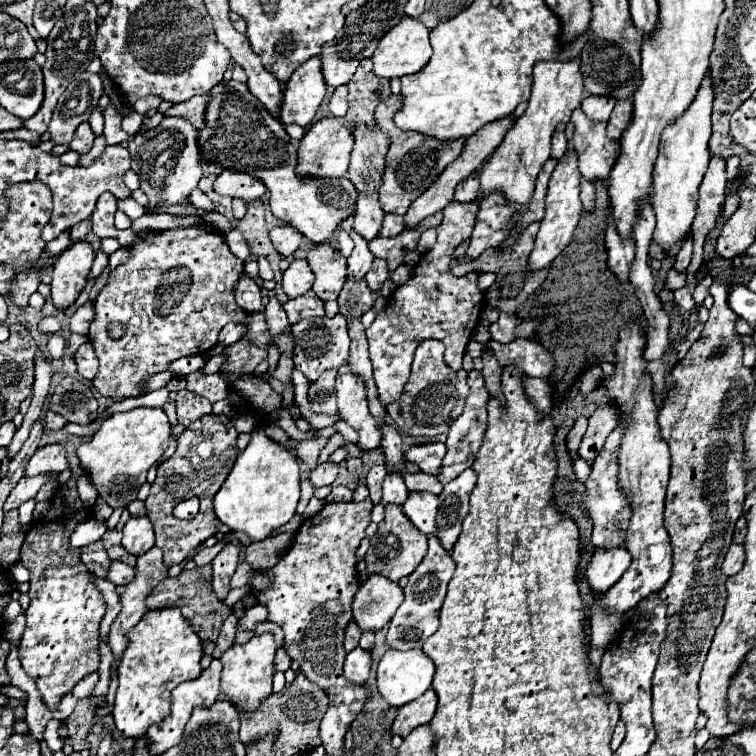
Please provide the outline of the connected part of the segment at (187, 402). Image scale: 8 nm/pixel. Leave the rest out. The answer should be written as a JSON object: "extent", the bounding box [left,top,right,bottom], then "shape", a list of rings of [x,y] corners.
{"extent":[176,390,212,426],"shape":[[[180,390],[176,398],[176,412],[178,412],[178,424],[188,426],[202,418],[204,414],[212,412],[212,404],[206,402],[202,396],[194,396],[190,390]]]}

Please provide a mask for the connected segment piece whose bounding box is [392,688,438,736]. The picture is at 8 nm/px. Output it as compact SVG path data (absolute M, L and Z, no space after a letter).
M430 688L426 690L414 704L406 704L406 708L398 708L398 716L392 724L392 734L408 736L412 728L420 724L428 724L436 712L436 692Z

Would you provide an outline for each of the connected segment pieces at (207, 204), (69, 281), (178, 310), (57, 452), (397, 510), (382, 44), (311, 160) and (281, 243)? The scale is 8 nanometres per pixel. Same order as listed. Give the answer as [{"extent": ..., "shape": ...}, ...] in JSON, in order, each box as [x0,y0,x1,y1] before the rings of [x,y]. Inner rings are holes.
[{"extent":[190,188,218,210],"shape":[[[198,188],[192,190],[190,194],[190,202],[196,206],[196,208],[204,208],[204,210],[218,210],[218,204],[212,202],[204,192],[200,192]]]},{"extent":[52,240,94,308],"shape":[[[86,240],[72,242],[56,260],[52,274],[52,302],[56,308],[68,308],[86,284],[86,276],[94,262],[94,248]]]},{"extent":[88,226,272,398],"shape":[[[210,226],[200,228],[200,230],[178,230],[178,232],[164,230],[146,242],[140,240],[136,246],[132,246],[132,250],[134,250],[132,258],[110,272],[108,284],[100,290],[98,298],[94,300],[96,316],[90,322],[88,340],[94,346],[96,356],[100,360],[100,370],[92,382],[102,396],[128,398],[128,396],[142,394],[140,386],[138,386],[142,378],[166,370],[166,364],[170,364],[176,358],[194,356],[194,354],[202,354],[202,352],[210,350],[212,346],[216,346],[218,332],[228,322],[244,324],[246,326],[244,338],[248,342],[252,342],[254,346],[270,344],[272,336],[266,328],[268,322],[266,322],[264,312],[248,312],[234,302],[232,286],[234,286],[234,280],[238,280],[240,272],[244,270],[244,262],[230,252],[230,248],[220,232],[212,230]],[[114,322],[120,322],[126,326],[122,340],[110,338],[108,326],[112,326]],[[110,344],[116,344],[114,360],[112,360]]]},{"extent":[24,444,68,476],"shape":[[[50,444],[50,446],[38,448],[36,454],[26,462],[24,476],[36,476],[36,474],[42,474],[42,472],[60,474],[66,468],[68,468],[68,462],[66,462],[64,448],[60,444]]]},{"extent":[366,504,428,582],"shape":[[[388,504],[386,516],[378,524],[378,532],[370,538],[370,548],[366,552],[366,566],[370,574],[382,574],[394,582],[398,582],[402,576],[410,576],[416,566],[422,562],[428,548],[426,536],[418,532],[418,528],[408,520],[408,516],[402,512],[402,506]]]},{"extent":[372,16,432,78],"shape":[[[404,16],[378,42],[378,46],[376,46],[374,54],[372,54],[374,74],[384,76],[384,78],[396,78],[396,76],[404,76],[404,74],[414,74],[414,72],[422,70],[424,64],[428,64],[430,56],[432,56],[432,48],[430,48],[430,40],[428,40],[428,28],[420,20]]]},{"extent":[298,118,354,178],"shape":[[[320,118],[314,122],[298,148],[298,174],[300,176],[332,176],[340,178],[348,170],[348,158],[354,146],[354,136],[340,118]]]},{"extent":[270,224,304,256],"shape":[[[282,224],[282,226],[274,226],[270,230],[270,240],[282,256],[290,256],[290,254],[294,254],[296,248],[302,246],[304,236],[298,230],[294,230],[294,226]]]}]

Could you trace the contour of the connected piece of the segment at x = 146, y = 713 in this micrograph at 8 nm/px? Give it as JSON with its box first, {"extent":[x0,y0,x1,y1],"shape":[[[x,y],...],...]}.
{"extent":[114,608,202,738],"shape":[[[178,608],[150,610],[126,634],[130,644],[118,666],[118,690],[114,698],[114,724],[124,738],[144,738],[146,728],[170,714],[170,692],[186,680],[200,676],[202,640],[190,630]]]}

